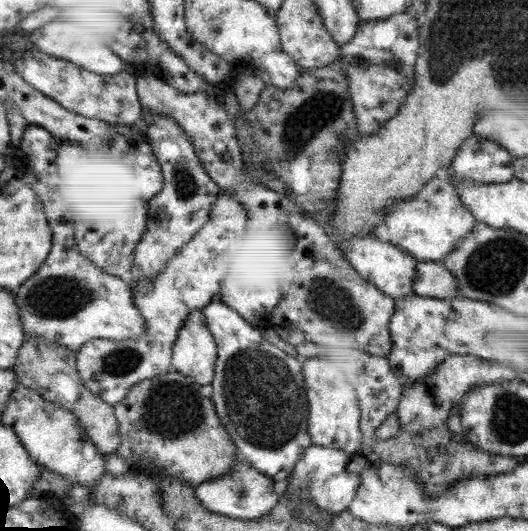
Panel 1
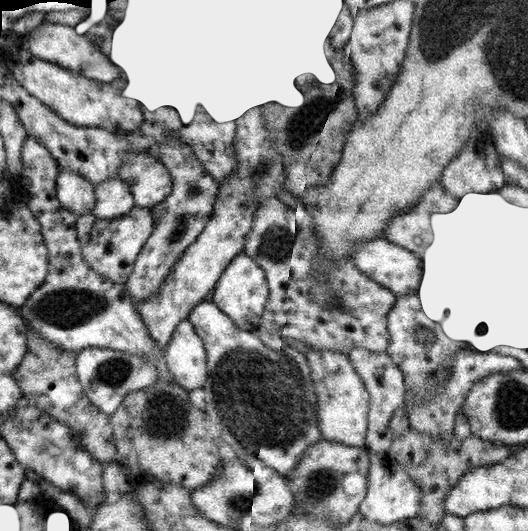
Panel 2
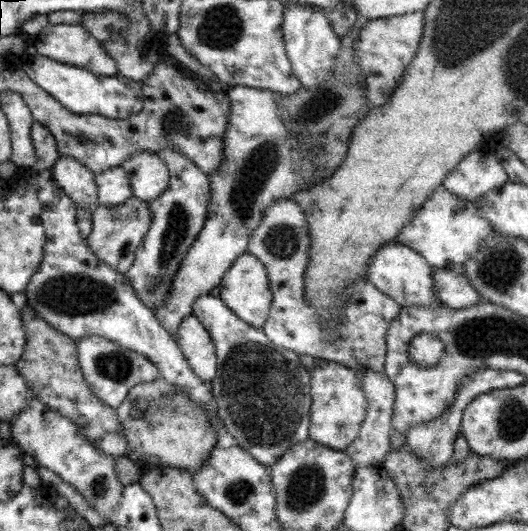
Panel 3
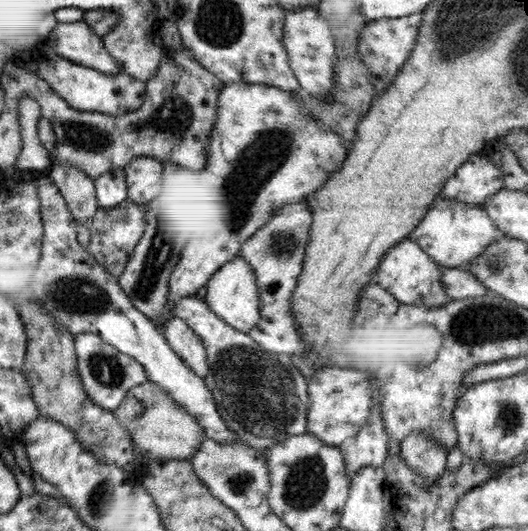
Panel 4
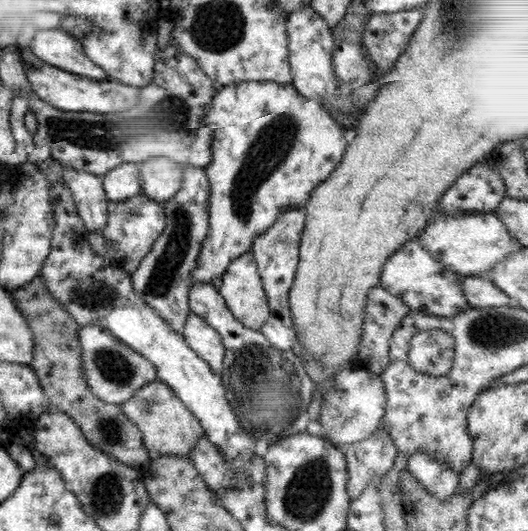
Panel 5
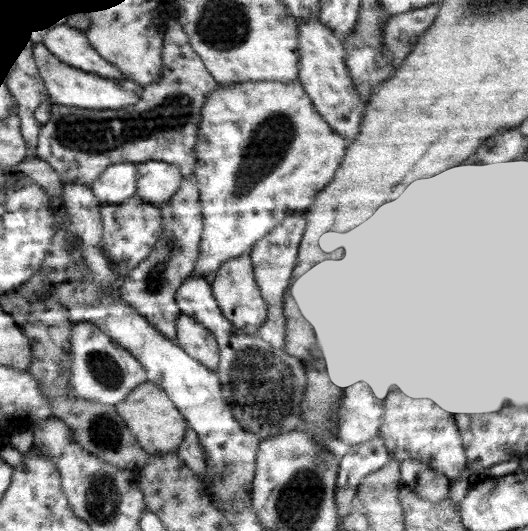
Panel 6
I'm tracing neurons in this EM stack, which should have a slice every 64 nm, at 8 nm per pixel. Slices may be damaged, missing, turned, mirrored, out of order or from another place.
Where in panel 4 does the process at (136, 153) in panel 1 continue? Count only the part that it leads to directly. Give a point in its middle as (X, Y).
(143, 178)

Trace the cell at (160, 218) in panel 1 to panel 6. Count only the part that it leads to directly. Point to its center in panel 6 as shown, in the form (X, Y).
(149, 290)

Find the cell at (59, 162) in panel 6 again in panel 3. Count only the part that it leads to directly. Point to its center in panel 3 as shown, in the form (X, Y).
(181, 110)

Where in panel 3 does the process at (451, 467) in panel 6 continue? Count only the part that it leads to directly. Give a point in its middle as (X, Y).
(483, 336)

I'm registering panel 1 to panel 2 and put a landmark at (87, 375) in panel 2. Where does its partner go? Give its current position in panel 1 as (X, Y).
(90, 367)

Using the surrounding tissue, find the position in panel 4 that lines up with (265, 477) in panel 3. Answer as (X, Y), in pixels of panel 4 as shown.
(266, 469)

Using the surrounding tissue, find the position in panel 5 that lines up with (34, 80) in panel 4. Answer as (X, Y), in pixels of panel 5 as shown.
(15, 84)

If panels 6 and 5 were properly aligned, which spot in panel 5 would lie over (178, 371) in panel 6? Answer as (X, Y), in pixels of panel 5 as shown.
(186, 370)

